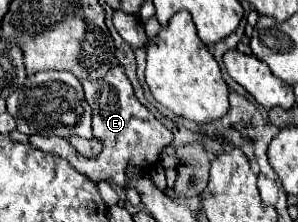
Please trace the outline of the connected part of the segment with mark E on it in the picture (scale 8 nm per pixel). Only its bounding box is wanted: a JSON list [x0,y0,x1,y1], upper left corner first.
[29,65,173,187]

